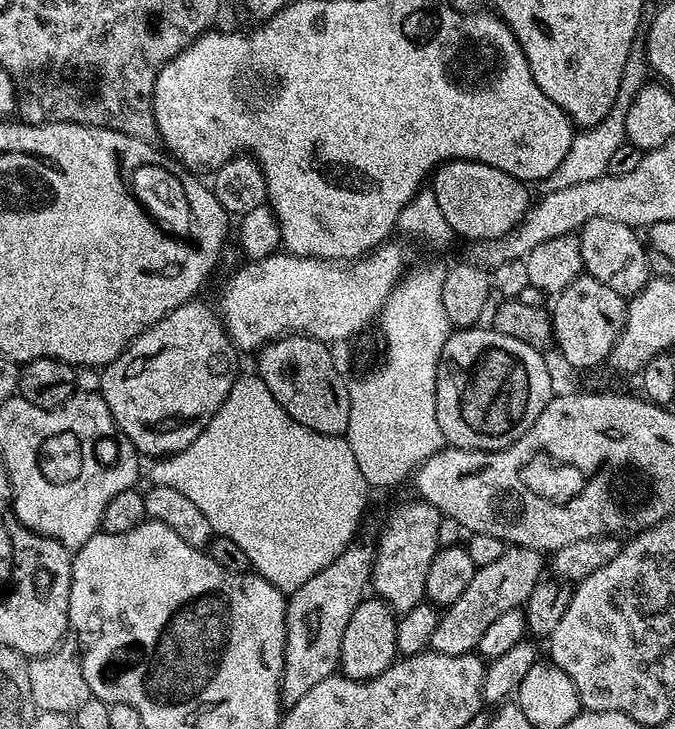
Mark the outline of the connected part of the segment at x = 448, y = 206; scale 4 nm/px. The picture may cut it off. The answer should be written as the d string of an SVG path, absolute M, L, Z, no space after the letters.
M448 160L440 165L430 177L430 187L434 198L438 198L438 207L442 209L442 215L446 222L450 222L453 233L464 240L497 240L508 236L514 226L522 222L522 218L528 213L530 199L528 200L529 185L523 180L515 180L510 174L498 170L489 164L479 164L477 160Z

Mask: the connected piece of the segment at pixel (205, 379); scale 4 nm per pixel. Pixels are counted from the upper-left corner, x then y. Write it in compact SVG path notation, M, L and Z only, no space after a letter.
M193 298L178 306L178 310L166 314L166 318L133 338L123 354L103 365L100 372L100 397L106 402L122 434L130 438L141 457L167 458L186 450L186 446L190 446L194 438L202 434L210 418L218 414L226 394L230 394L241 371L241 353L225 332L223 319L213 309L212 313L206 305L199 304L198 301L199 299Z

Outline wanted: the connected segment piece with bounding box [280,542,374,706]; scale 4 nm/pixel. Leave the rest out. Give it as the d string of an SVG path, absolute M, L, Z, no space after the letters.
M353 542L338 558L334 558L334 562L330 562L330 566L326 566L326 570L314 574L310 582L302 582L302 586L287 597L284 673L280 679L280 698L285 705L296 704L302 694L339 669L342 634L346 634L350 614L354 614L366 599L372 582L373 559L371 543Z

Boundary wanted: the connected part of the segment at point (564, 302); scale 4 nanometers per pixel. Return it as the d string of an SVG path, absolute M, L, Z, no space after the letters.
M582 274L553 300L556 301L550 304L552 334L555 347L560 347L565 362L572 368L603 365L624 329L624 319L628 313L625 297L614 294L610 286L602 286L598 278Z

